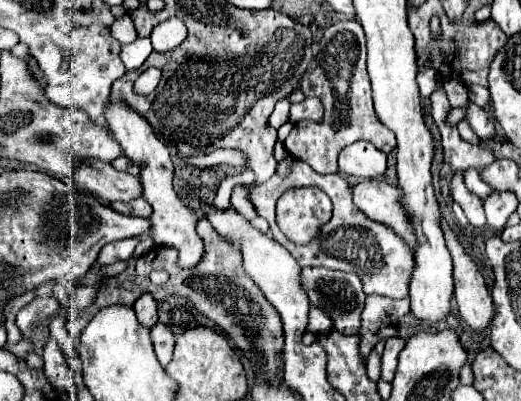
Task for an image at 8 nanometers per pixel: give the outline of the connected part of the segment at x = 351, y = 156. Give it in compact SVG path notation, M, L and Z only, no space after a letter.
M355 141L339 153L339 173L373 179L387 169L387 155L369 141Z

